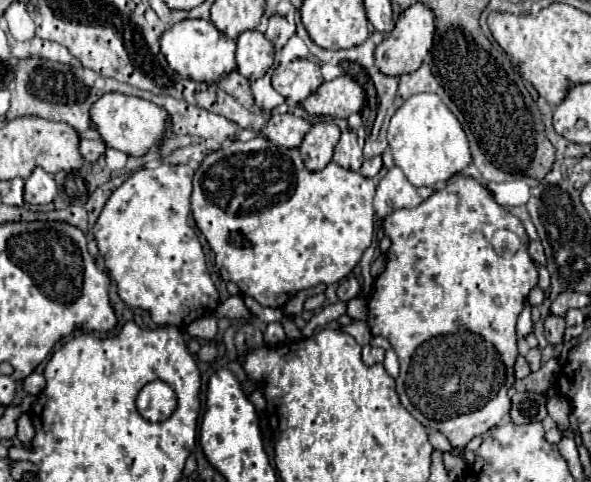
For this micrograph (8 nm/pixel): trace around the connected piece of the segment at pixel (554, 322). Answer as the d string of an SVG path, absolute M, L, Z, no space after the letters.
M550 314L546 320L544 320L544 334L546 334L546 340L550 344L562 344L562 338L564 338L564 318L562 316L554 316Z

